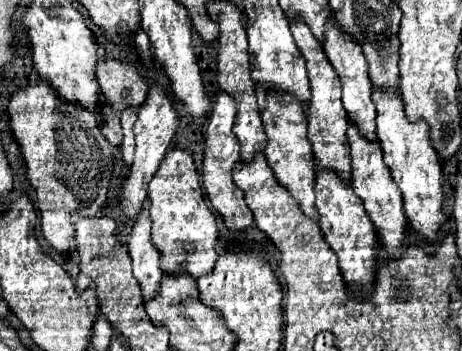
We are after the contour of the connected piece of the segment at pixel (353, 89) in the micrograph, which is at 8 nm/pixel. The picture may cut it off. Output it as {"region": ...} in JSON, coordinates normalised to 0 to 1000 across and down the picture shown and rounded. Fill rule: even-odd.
{"region":[[[719,51],[710,68],[706,68],[706,120],[701,120],[701,148],[714,171],[714,182],[723,188],[736,234],[740,234],[740,296],[745,296],[745,313],[753,325],[753,342],[775,365],[779,382],[792,387],[792,399],[801,405],[818,405],[818,387],[814,387],[814,308],[805,296],[805,239],[801,239],[801,222],[797,222],[797,182],[788,171],[788,154],[784,154],[784,137],[779,125],[753,114],[749,97],[740,97],[736,74],[727,68],[727,57]]]}

